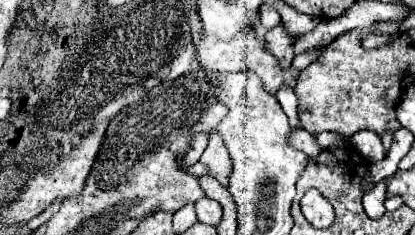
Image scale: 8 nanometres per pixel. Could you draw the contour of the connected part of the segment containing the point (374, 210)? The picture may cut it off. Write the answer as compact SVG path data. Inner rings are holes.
M382 179L380 183L376 183L372 191L364 195L362 203L364 203L364 211L368 213L368 217L380 219L386 213L386 207L384 207L386 195L388 195L388 179Z

